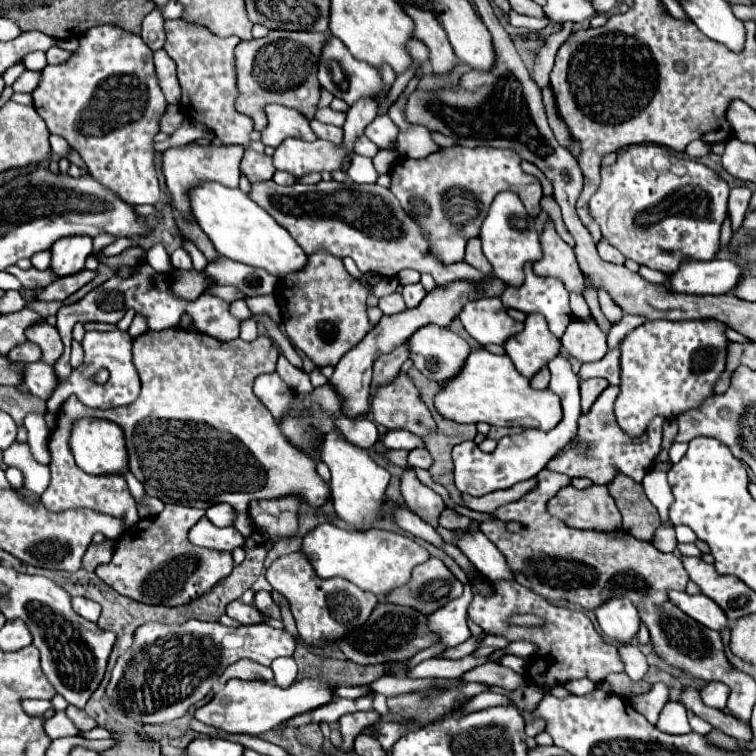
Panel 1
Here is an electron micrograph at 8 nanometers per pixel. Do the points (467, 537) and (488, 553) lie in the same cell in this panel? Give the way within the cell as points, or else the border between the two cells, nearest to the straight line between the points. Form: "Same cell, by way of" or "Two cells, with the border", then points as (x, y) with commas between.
Same cell, by way of (476, 547)

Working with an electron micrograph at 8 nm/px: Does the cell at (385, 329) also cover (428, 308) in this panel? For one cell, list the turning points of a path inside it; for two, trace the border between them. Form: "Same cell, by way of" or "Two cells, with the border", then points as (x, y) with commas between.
Same cell, by way of (406, 324)

